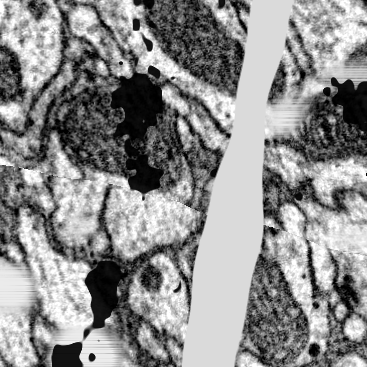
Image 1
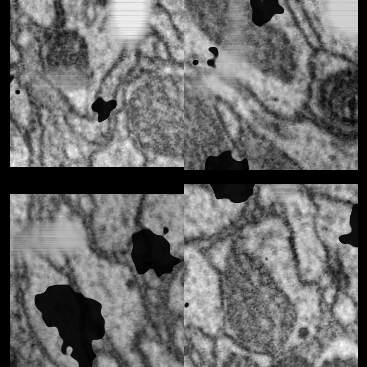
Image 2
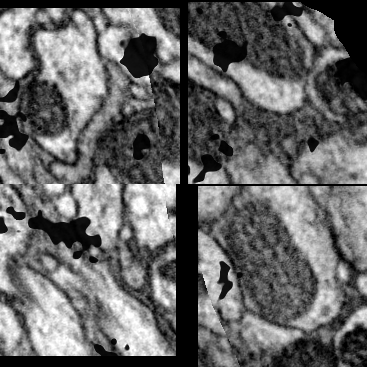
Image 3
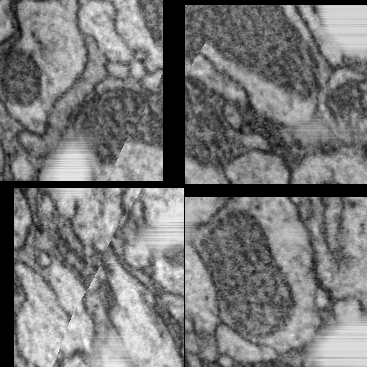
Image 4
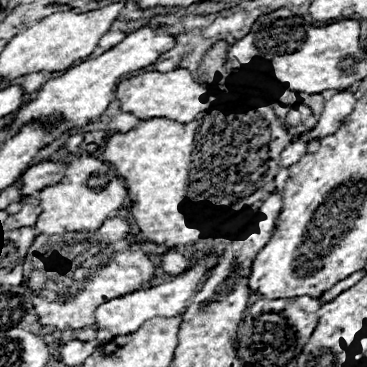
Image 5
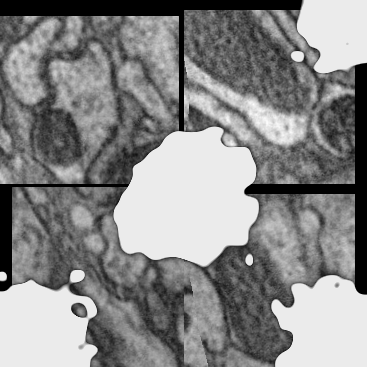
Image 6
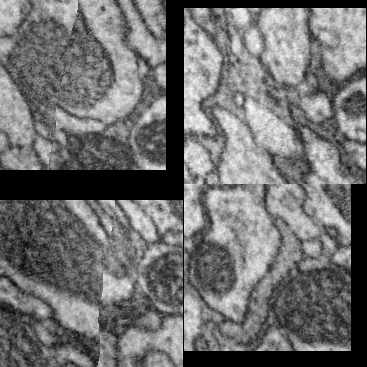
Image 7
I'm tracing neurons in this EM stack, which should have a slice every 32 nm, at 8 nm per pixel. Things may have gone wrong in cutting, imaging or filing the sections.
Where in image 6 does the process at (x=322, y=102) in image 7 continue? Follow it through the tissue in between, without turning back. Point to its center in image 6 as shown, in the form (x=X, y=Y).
(x=162, y=322)

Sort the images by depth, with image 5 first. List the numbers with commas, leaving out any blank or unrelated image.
5, 2, 1, 6, 3, 4, 7

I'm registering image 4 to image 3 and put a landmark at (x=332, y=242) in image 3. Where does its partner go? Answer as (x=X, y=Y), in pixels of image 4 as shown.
(x=313, y=266)

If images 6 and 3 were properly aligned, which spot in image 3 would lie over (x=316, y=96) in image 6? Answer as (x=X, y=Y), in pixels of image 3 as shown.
(x=309, y=60)

